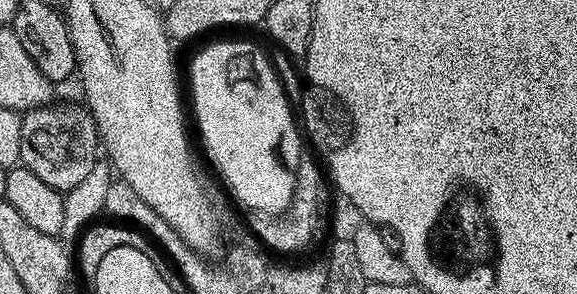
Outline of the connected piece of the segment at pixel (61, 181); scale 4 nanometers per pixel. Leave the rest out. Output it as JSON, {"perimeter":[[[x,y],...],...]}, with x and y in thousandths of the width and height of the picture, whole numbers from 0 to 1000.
{"perimeter":[[[88,350],[38,391],[36,534],[40,565],[55,575],[69,612],[109,656],[139,626],[170,551],[173,463],[163,395],[144,354]]]}

